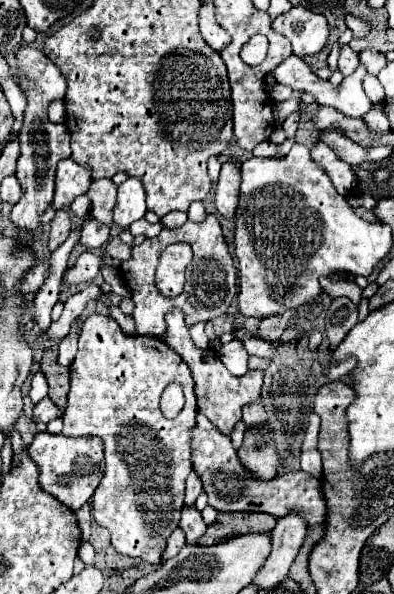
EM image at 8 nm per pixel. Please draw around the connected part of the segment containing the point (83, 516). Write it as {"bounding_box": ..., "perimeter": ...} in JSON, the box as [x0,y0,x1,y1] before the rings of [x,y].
{"bounding_box":[75,503,91,541],"perimeter":[[[85,503],[81,509],[75,511],[75,517],[79,521],[81,529],[81,541],[87,541],[91,535],[91,503]]]}

